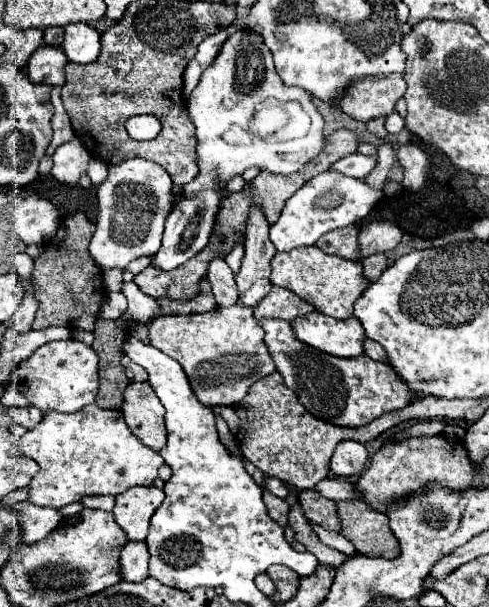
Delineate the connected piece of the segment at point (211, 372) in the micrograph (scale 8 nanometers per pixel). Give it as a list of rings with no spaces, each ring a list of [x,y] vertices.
[[[240,304],[204,314],[158,316],[150,322],[150,344],[184,368],[192,392],[204,406],[236,406],[256,380],[276,370],[262,338],[264,330],[256,324],[252,308]]]

